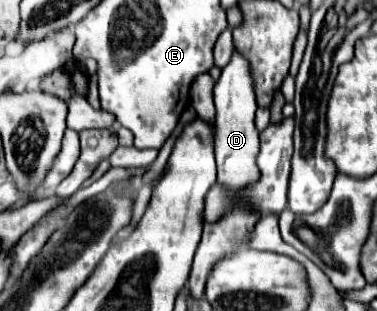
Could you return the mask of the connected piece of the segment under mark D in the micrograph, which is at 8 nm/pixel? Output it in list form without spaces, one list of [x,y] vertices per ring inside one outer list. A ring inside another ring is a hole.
[[[238,52],[232,56],[226,68],[214,86],[214,102],[216,102],[216,164],[218,164],[218,184],[222,184],[228,192],[240,192],[242,188],[258,182],[260,170],[256,166],[256,156],[260,150],[258,130],[254,126],[256,98],[254,86],[250,78],[248,60]]]

